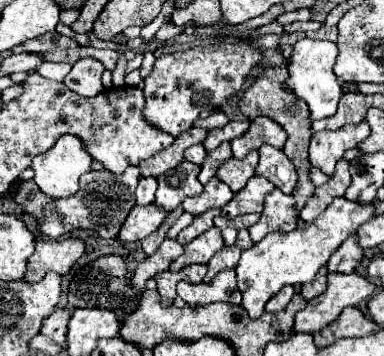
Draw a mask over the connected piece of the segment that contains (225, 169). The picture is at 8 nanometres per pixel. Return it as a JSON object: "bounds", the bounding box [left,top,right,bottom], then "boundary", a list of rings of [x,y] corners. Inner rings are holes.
{"bounds":[216,151,258,191],"boundary":[[[250,151],[244,159],[228,159],[218,169],[216,177],[224,181],[232,191],[240,191],[246,181],[254,175],[254,169],[258,165],[258,151]]]}

